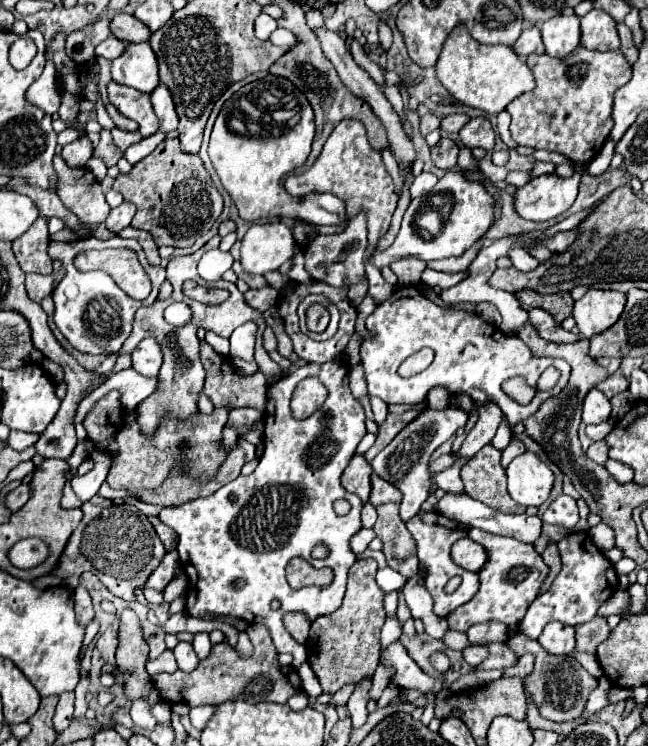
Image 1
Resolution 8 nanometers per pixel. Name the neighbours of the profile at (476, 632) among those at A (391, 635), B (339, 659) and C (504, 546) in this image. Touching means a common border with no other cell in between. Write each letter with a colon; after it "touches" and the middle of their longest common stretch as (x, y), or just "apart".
A: apart
B: apart
C: touches (490, 620)

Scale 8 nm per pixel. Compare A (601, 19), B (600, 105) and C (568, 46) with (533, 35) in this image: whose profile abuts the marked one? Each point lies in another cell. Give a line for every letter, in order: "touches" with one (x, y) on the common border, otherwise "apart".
A: apart
B: touches (534, 52)
C: touches (541, 39)

